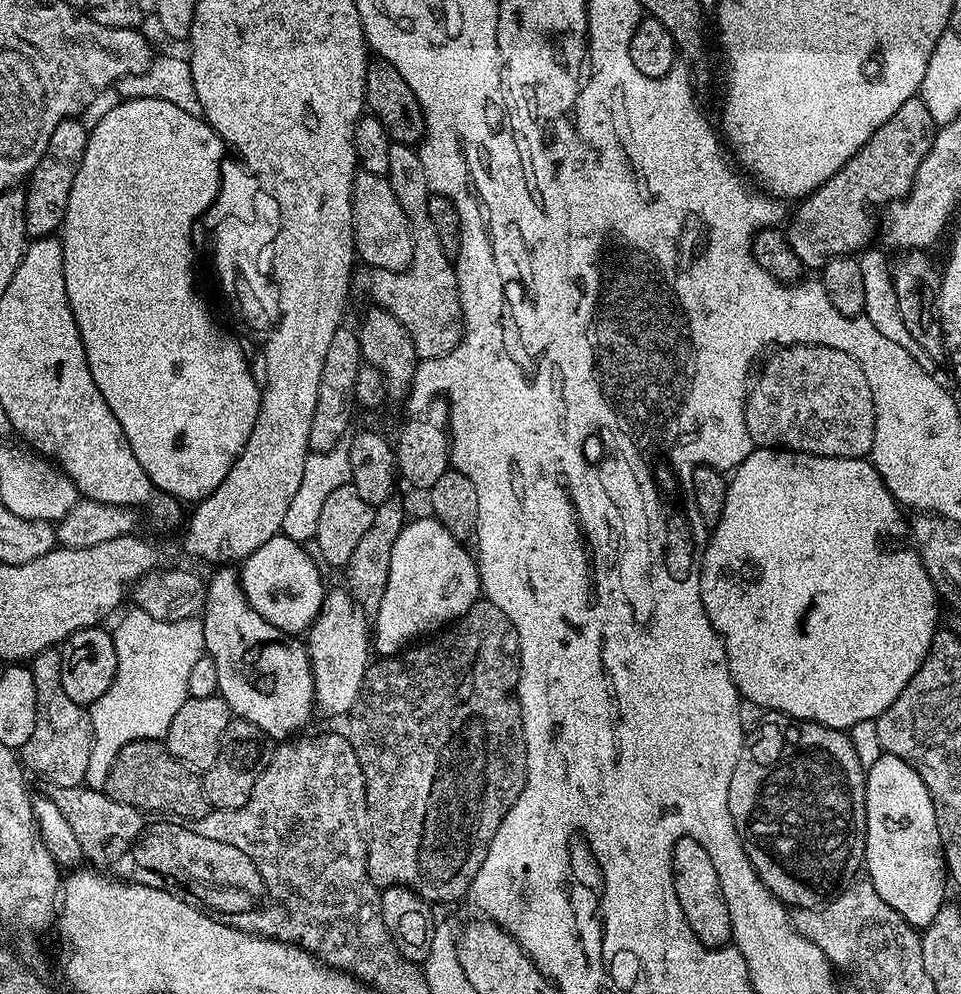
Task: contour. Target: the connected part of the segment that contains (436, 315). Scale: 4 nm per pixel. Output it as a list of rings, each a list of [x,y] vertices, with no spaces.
[[[393,143],[390,150],[388,181],[394,194],[408,216],[412,226],[412,263],[403,272],[391,272],[381,268],[371,269],[368,276],[368,292],[373,305],[385,308],[410,334],[414,350],[420,360],[433,360],[450,354],[458,346],[464,331],[464,318],[460,314],[460,287],[456,281],[453,261],[442,250],[434,222],[430,222],[426,182],[426,170],[422,170],[420,153],[407,144]]]

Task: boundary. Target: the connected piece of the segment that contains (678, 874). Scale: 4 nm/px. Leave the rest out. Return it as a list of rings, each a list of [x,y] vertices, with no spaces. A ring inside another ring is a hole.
[[[689,836],[678,838],[672,851],[672,877],[674,878],[674,894],[682,906],[682,914],[694,930],[694,934],[708,948],[721,948],[732,938],[730,910],[726,910],[726,898],[722,898],[722,882],[718,878],[718,870],[714,870],[714,862],[710,862],[710,854],[706,854],[706,846]]]

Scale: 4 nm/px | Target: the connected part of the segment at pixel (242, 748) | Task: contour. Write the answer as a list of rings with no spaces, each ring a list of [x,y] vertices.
[[[239,718],[229,720],[218,746],[218,758],[202,774],[204,797],[213,809],[241,808],[250,790],[258,784],[258,771],[268,764],[270,744],[263,732]]]

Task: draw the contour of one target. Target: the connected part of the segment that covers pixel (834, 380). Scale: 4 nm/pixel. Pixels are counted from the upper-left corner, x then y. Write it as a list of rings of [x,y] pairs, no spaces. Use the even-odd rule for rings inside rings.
[[[790,344],[771,353],[760,377],[748,389],[746,402],[746,430],[753,445],[761,448],[787,449],[790,452],[808,452],[812,456],[834,458],[864,458],[871,453],[876,429],[876,407],[866,374],[842,350],[821,344]]]

